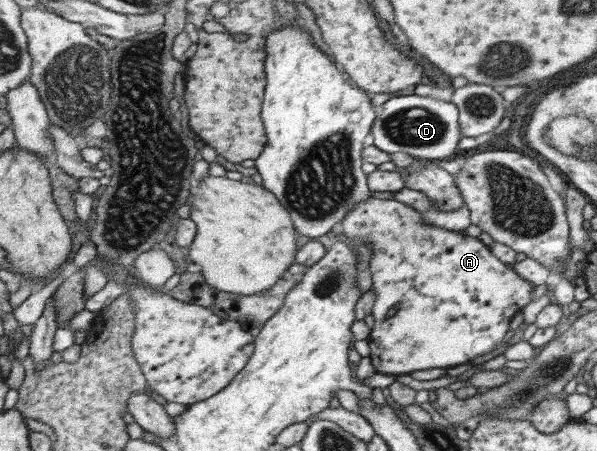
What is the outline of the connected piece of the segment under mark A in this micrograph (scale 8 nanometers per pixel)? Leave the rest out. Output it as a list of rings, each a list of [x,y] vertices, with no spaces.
[[[395,198],[364,200],[342,224],[343,236],[364,238],[373,245],[369,265],[371,288],[376,292],[371,312],[375,323],[368,342],[375,372],[396,376],[470,363],[501,346],[501,340],[512,329],[514,316],[531,300],[533,284],[523,280],[511,265],[503,264],[489,245],[464,232],[426,223],[422,211]]]

